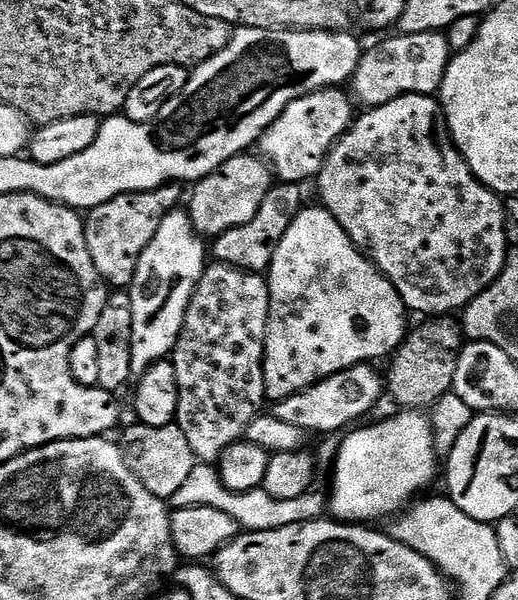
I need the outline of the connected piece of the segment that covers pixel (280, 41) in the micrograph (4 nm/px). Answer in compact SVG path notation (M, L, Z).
M244 24L210 60L200 63L188 75L182 92L170 99L160 115L150 122L135 122L126 116L108 116L100 123L96 144L96 202L99 206L119 194L137 194L169 184L195 184L213 174L226 160L245 153L282 116L286 104L325 88L340 88L358 68L362 45L352 32L321 30L264 30L258 24Z

